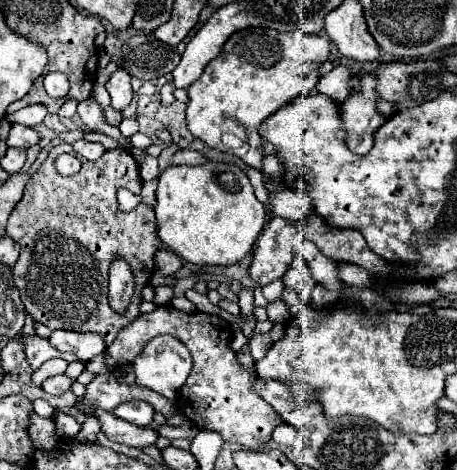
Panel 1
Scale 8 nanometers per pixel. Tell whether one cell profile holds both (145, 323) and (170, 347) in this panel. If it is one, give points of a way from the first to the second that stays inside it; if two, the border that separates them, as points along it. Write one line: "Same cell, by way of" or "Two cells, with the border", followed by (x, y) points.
Two cells, with the border (133, 365), (136, 356), (142, 352), (152, 338), (163, 335), (178, 338), (190, 351), (193, 368), (189, 379), (182, 386), (179, 397), (175, 401)

